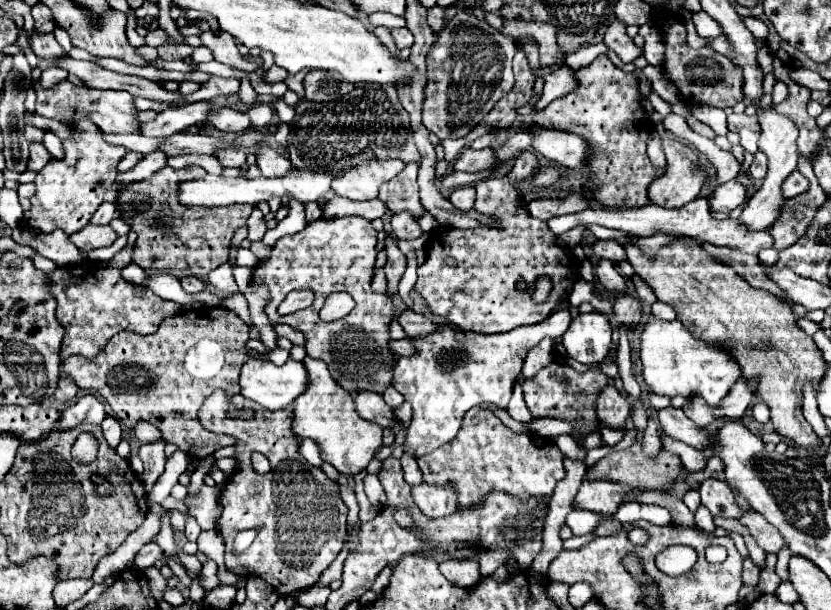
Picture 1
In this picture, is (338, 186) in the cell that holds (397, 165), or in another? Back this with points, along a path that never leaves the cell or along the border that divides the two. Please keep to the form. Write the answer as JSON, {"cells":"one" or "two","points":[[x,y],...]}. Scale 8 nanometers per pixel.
{"cells":"one","points":[[368,182]]}

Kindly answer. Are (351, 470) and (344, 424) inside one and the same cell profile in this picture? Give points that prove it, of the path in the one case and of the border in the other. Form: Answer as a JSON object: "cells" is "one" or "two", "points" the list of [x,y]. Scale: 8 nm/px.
{"cells":"one","points":[[352,458]]}

